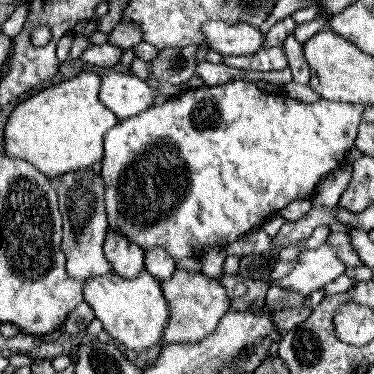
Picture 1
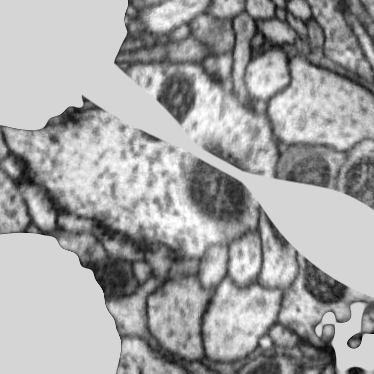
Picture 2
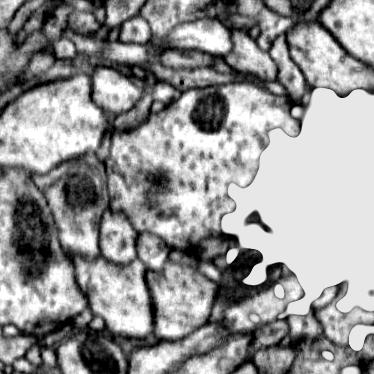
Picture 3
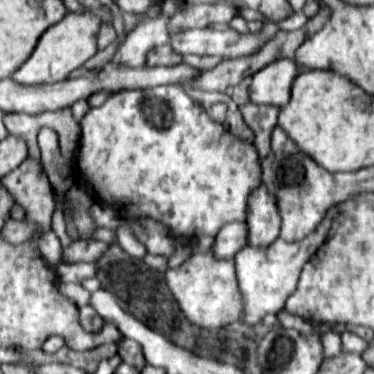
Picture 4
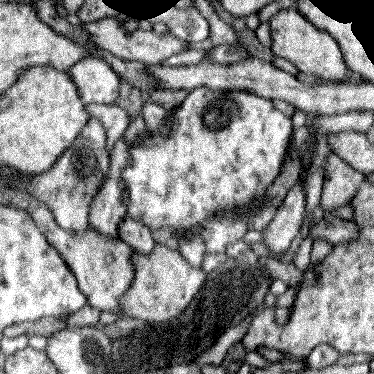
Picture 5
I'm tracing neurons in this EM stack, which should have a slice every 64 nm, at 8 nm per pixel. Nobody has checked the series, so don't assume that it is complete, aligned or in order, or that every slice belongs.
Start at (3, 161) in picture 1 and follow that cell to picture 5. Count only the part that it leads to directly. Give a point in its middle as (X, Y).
(0, 262)

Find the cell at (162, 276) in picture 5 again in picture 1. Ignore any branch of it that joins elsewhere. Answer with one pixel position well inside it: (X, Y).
(198, 303)

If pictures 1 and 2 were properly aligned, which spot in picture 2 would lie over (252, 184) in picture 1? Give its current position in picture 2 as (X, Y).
(117, 190)

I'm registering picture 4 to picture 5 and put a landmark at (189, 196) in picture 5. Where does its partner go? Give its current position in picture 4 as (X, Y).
(184, 196)

